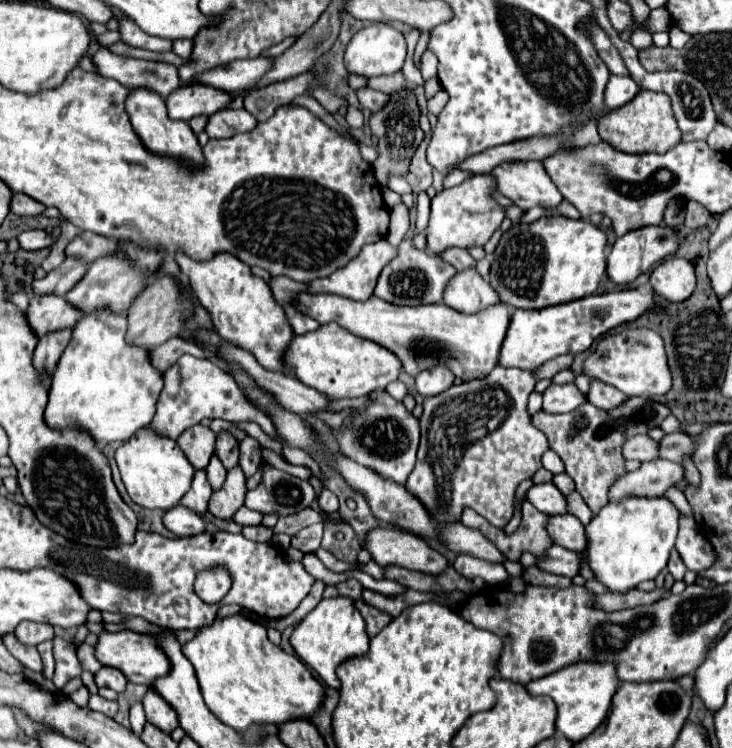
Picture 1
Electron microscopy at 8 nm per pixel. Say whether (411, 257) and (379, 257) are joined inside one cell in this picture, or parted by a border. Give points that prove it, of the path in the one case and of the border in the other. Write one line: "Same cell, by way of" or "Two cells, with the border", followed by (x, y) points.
Two cells, with the border (374, 295), (378, 278), (386, 264), (396, 257), (398, 247)

